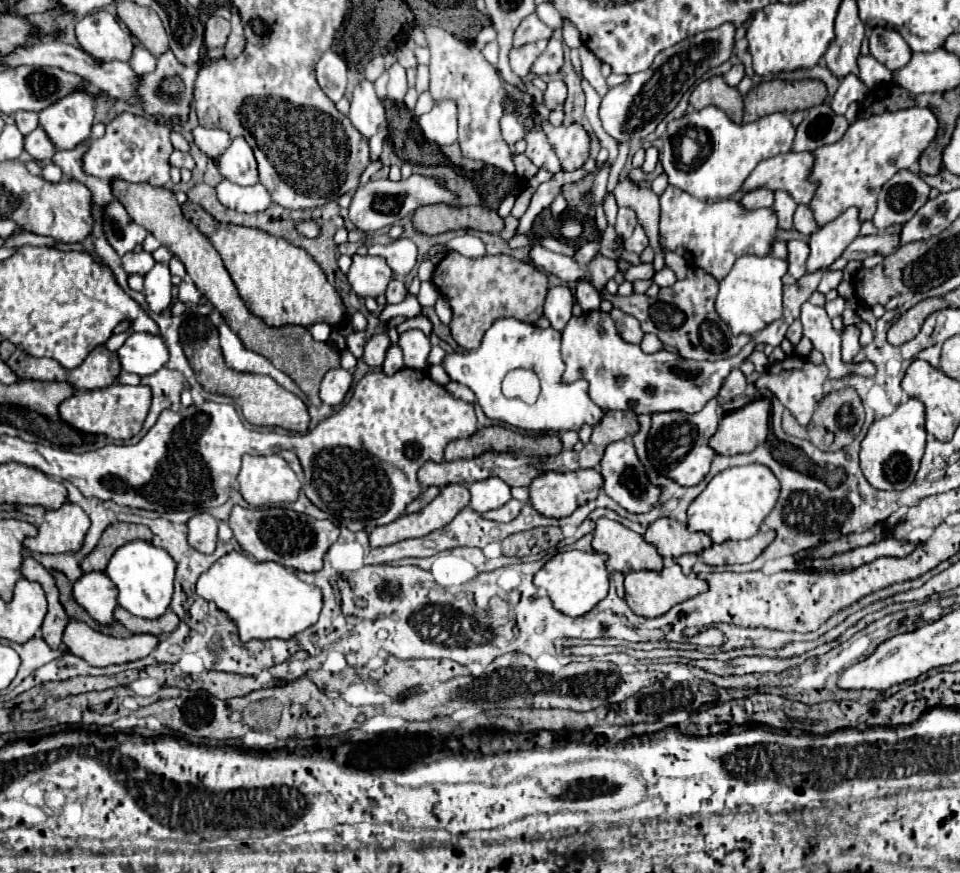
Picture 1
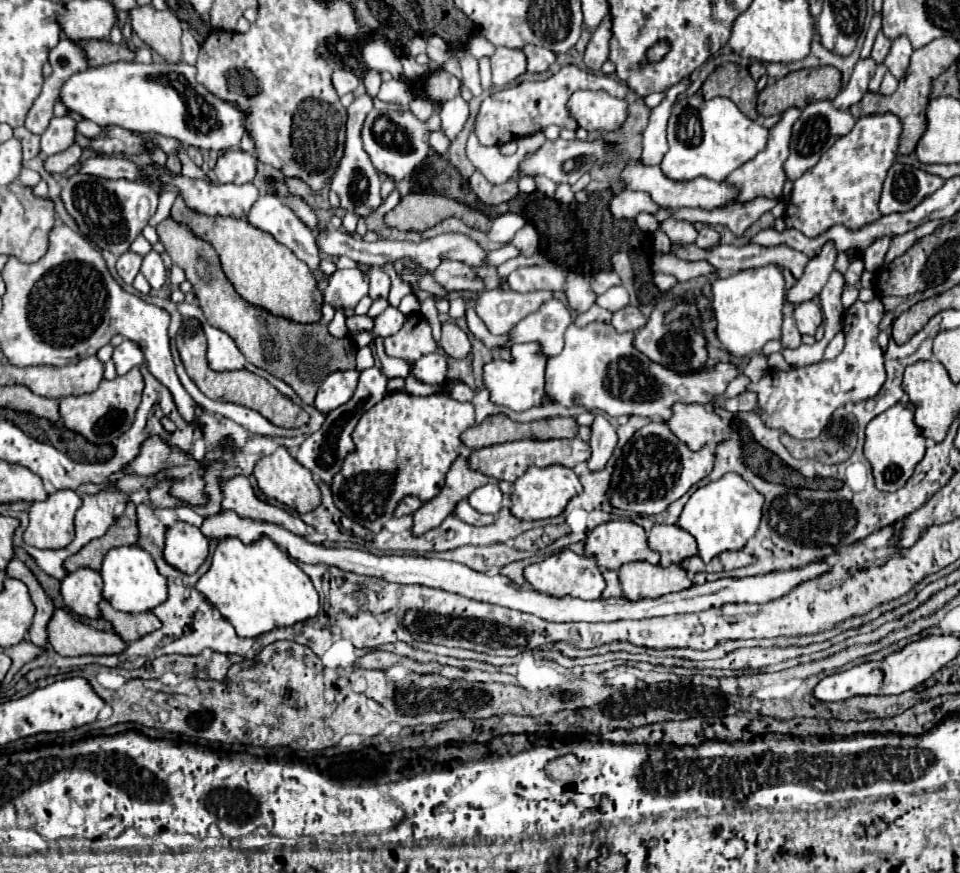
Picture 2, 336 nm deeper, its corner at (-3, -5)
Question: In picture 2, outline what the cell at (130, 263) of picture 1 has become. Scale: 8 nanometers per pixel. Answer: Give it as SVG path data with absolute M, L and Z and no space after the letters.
M126 251L124 255L120 255L118 263L116 263L118 275L122 277L124 283L132 283L134 277L140 273L140 267L142 267L142 257L132 251Z

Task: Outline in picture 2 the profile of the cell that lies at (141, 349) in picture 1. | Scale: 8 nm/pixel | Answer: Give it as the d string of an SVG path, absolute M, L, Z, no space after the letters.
M124 339L124 341L114 349L112 359L114 359L114 363L116 363L118 375L126 375L132 367L140 367L140 365L146 361L140 345L134 343L134 341L130 341L130 339Z

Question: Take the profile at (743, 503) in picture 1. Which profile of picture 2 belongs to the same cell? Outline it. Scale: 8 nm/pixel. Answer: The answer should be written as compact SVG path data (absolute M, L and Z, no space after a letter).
M726 473L722 479L698 487L692 493L688 503L684 505L678 525L696 539L698 555L704 563L708 563L724 551L742 549L748 543L748 539L756 535L762 517L762 505L764 495L758 493L752 483L742 479L738 473Z

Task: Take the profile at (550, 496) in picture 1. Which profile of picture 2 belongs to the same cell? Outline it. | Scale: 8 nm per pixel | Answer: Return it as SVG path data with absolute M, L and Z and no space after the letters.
M550 465L550 467L528 467L528 471L516 479L516 483L512 485L512 495L510 495L510 511L524 521L538 521L538 519L548 519L548 517L558 517L564 507L568 505L568 501L576 495L582 493L582 483L578 479L578 475L562 465Z

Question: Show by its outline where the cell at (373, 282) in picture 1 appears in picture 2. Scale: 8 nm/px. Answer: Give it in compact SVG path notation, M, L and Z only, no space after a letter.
M360 269L336 271L324 289L324 301L342 309L356 307L364 295L368 295L368 275Z

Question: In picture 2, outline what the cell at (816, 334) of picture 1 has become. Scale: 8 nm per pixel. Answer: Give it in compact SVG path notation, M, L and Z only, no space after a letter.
M806 301L806 303L802 303L794 309L794 319L798 323L800 333L814 335L816 329L820 327L820 323L822 323L822 309L814 301Z

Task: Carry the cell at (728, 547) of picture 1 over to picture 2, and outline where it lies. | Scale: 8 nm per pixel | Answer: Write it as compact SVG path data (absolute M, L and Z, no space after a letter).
M696 555L696 557L690 557L690 559L684 559L684 561L682 561L682 567L684 567L688 573L708 571L708 563L704 563L698 555Z

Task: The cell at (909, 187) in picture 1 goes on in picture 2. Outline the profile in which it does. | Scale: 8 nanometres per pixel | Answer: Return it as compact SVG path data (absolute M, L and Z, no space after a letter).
M894 163L884 181L878 209L882 215L912 211L942 185L942 177L930 175L922 169L914 169L910 165Z

